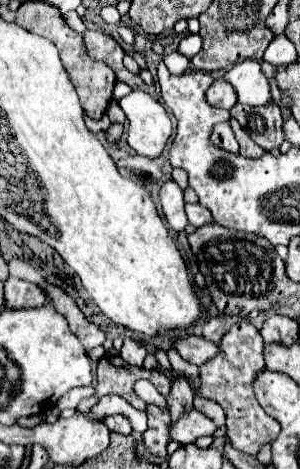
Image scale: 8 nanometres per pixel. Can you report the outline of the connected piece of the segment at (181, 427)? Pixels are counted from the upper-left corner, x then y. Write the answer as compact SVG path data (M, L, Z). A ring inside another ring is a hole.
M193 409L191 413L185 413L177 423L173 423L171 437L173 441L187 445L187 443L193 443L201 435L213 435L215 429L217 427L211 419L207 419L203 413Z

